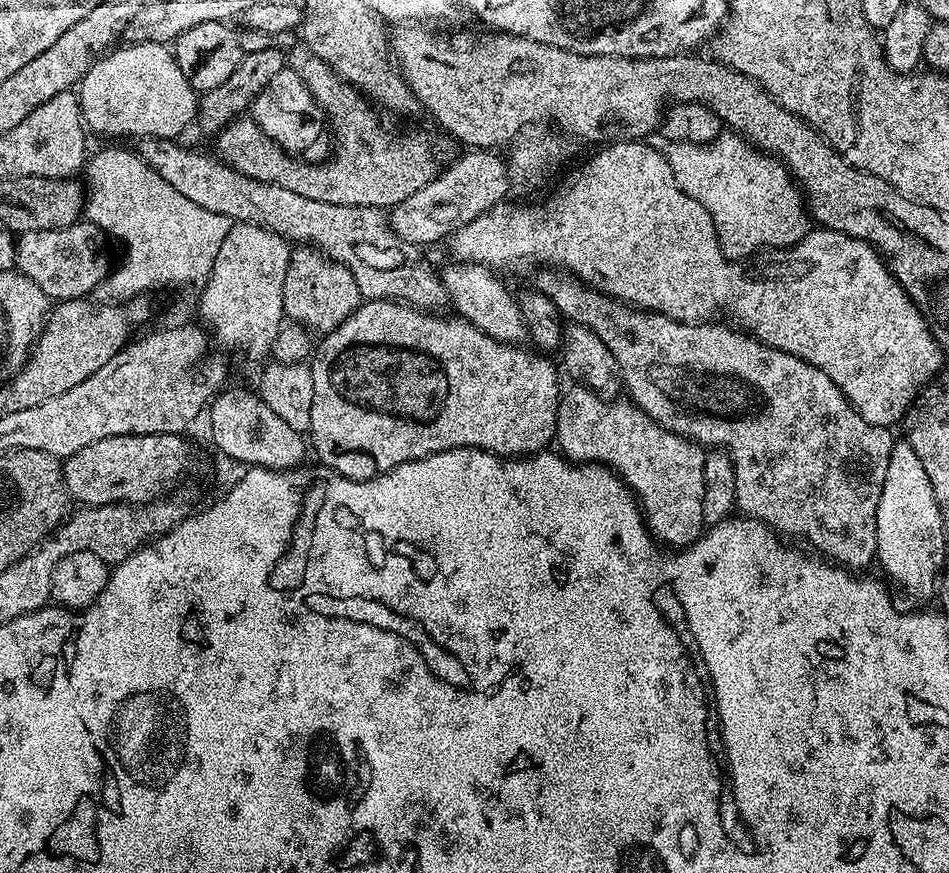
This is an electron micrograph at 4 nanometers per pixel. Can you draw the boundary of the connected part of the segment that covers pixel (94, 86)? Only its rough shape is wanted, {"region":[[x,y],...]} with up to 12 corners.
{"region":[[151,42],[93,62],[78,85],[104,136],[179,137],[198,93]]}

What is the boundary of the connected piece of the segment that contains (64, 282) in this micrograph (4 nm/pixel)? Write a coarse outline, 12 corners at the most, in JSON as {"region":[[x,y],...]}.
{"region":[[100,227],[25,232],[14,264],[49,301],[108,278]]}

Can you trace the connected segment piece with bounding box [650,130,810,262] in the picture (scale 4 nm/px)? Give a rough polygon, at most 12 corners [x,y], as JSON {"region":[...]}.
{"region":[[735,131],[653,135],[739,262],[790,248],[810,212],[787,164]]}

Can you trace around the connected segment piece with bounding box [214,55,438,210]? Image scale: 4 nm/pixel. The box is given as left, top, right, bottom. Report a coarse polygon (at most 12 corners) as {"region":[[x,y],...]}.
{"region":[[326,62],[298,71],[334,137],[288,155],[251,118],[215,155],[258,182],[338,206],[391,210],[438,174],[420,136],[391,140]]}

